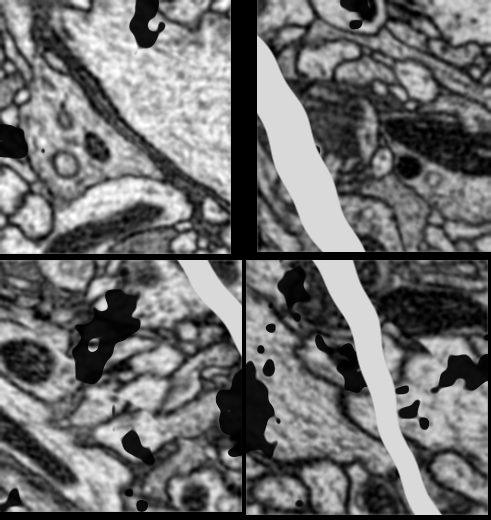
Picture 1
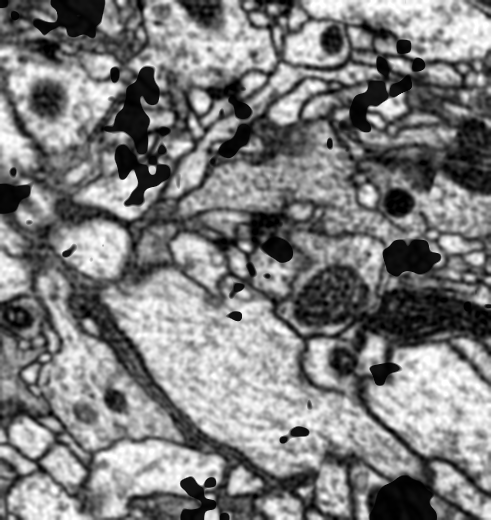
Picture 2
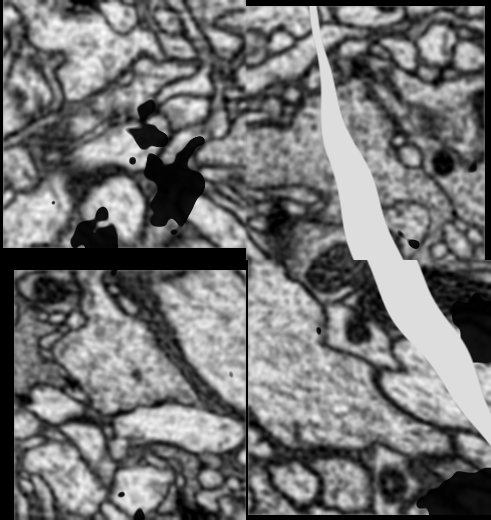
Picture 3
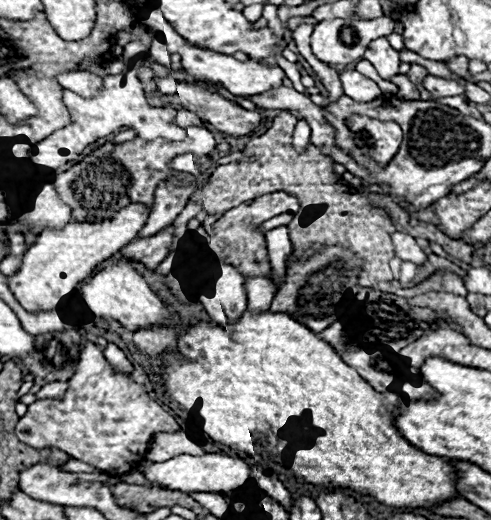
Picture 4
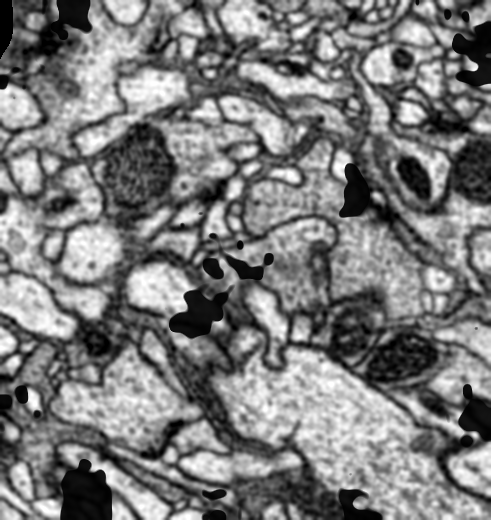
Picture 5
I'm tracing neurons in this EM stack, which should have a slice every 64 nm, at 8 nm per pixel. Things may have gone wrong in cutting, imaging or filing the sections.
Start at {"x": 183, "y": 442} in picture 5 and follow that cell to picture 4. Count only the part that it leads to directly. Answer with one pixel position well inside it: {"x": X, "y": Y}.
{"x": 165, "y": 446}

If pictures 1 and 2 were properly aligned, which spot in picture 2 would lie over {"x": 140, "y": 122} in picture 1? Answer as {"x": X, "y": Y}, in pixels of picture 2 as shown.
{"x": 166, "y": 380}

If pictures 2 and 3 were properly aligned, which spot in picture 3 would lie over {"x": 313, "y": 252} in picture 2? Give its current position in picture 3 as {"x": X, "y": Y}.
{"x": 323, "y": 233}

